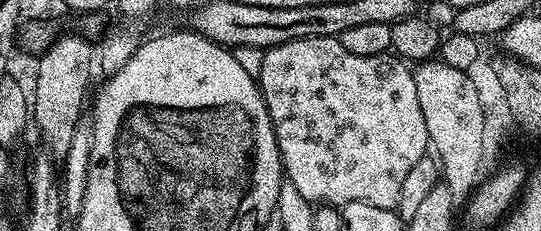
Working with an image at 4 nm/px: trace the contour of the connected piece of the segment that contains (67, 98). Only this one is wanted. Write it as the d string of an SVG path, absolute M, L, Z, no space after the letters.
M76 33L56 36L52 45L38 58L39 66L35 69L33 125L34 128L35 125L39 128L39 133L47 144L46 152L55 159L62 159L73 143L73 131L84 116L83 100L91 85L93 45L86 36Z

